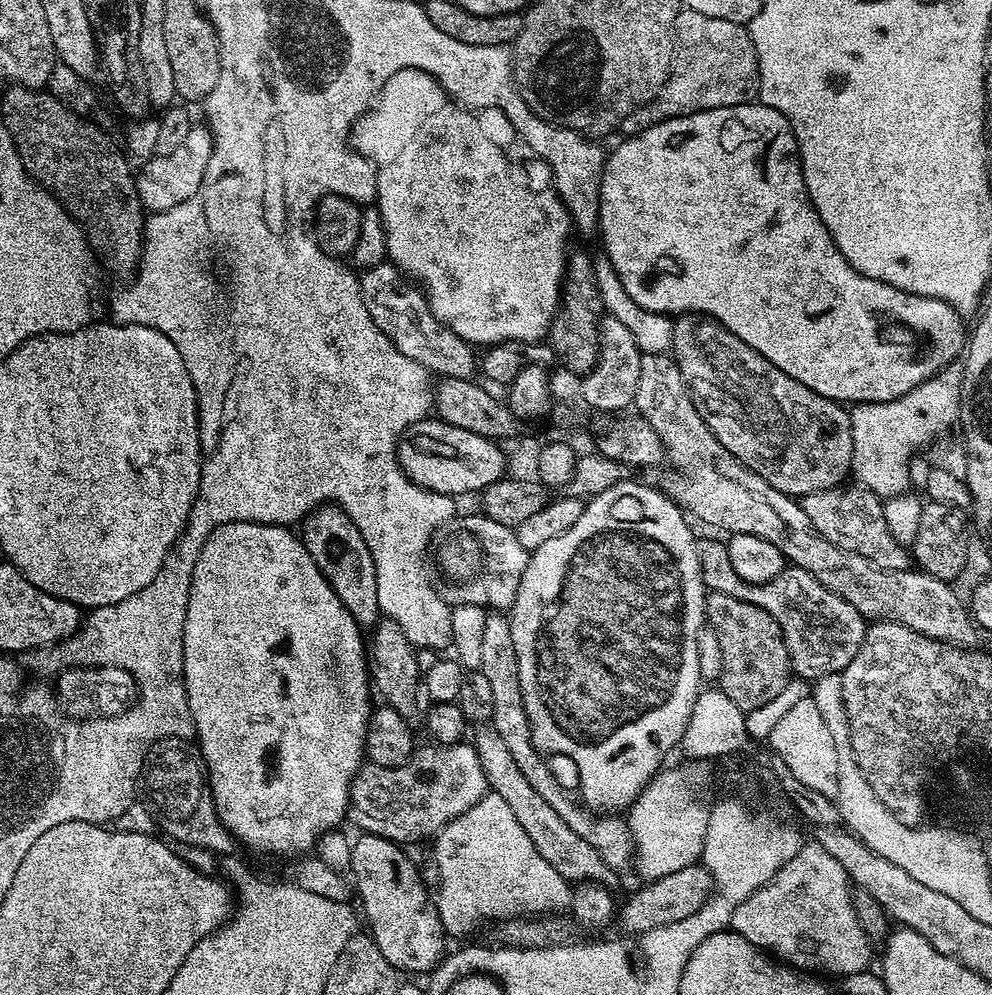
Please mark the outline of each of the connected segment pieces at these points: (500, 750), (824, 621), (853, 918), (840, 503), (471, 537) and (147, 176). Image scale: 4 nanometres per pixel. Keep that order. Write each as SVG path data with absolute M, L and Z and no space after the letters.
M491 735L482 737L480 744L478 743L480 761L490 773L495 791L502 798L506 798L506 802L510 802L514 814L530 834L542 858L546 858L546 862L550 862L550 866L554 866L554 870L558 870L558 874L562 874L562 878L569 882L607 881L608 872L610 873L608 861L598 850L594 850L590 842L586 842L586 838L582 838L582 834L570 830L562 814L558 814L553 804L546 802L546 798L542 798L540 791L525 778L524 771L518 766L514 754L508 749L508 741L503 735Z
M703 540L696 545L704 587L708 592L730 594L762 606L778 622L792 660L792 670L802 680L814 682L826 674L841 673L853 661L863 644L866 621L850 602L842 602L838 594L830 594L814 574L795 566L786 566L774 579L765 584L746 582L738 578L730 562L727 543L721 540Z
M806 842L756 892L734 910L731 931L783 963L832 978L865 971L872 960L873 941L855 914L854 888L843 866L817 842Z
M863 486L848 487L818 490L814 494L806 494L800 500L802 510L806 510L806 518L810 518L814 530L818 530L818 534L822 534L826 542L834 542L834 546L842 550L862 554L862 558L870 558L870 562L886 570L907 569L910 564L909 549L896 542L894 534L890 534L881 497L875 496L870 489Z
M483 514L462 516L447 529L448 537L441 544L436 558L445 582L450 584L454 578L469 582L471 594L468 598L474 606L485 610L511 609L530 559L529 549L524 548L515 531L502 522L494 522Z
M193 126L190 135L170 152L153 155L143 161L144 169L135 173L136 192L140 202L149 213L165 212L174 206L182 206L190 198L198 194L198 186L202 186L202 178L206 174L206 166L210 166L210 156L214 145L211 128Z

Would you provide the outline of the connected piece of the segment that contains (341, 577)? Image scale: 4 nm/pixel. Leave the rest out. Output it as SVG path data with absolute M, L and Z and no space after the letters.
M321 505L305 519L303 528L304 544L323 570L324 576L331 582L340 601L350 609L359 623L366 624L373 619L374 622L380 612L376 559L353 519L339 505Z

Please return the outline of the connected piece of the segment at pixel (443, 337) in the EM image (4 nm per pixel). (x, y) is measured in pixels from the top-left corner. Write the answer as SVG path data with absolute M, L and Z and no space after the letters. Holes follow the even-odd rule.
M376 264L368 273L360 276L360 289L370 294L370 307L377 326L414 362L418 362L429 373L439 377L454 376L467 380L478 372L478 356L472 352L473 345L454 334L443 321L432 313L432 305L427 295L419 287L410 283L409 277L395 264ZM416 287L416 288L411 288Z

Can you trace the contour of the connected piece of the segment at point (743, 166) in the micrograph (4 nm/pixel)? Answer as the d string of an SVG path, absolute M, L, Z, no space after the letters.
M759 102L715 108L663 120L661 124L650 126L645 132L621 141L616 149L607 153L602 174L598 232L600 236L604 235L603 255L614 266L618 278L622 278L626 294L630 294L630 298L634 298L634 302L638 302L642 310L660 312L673 318L685 314L711 317L726 330L742 338L746 346L758 350L758 354L762 354L766 362L778 366L782 374L790 374L794 382L802 382L802 386L814 390L814 394L822 394L822 398L830 398L848 406L886 402L886 384L888 376L894 372L890 366L896 362L898 346L894 340L894 332L884 326L884 322L886 308L894 302L896 288L866 278L866 274L854 270L838 250L830 230L826 230L826 226L818 218L818 210L814 210L810 202L800 165L800 147L794 138L790 122L782 113Z

